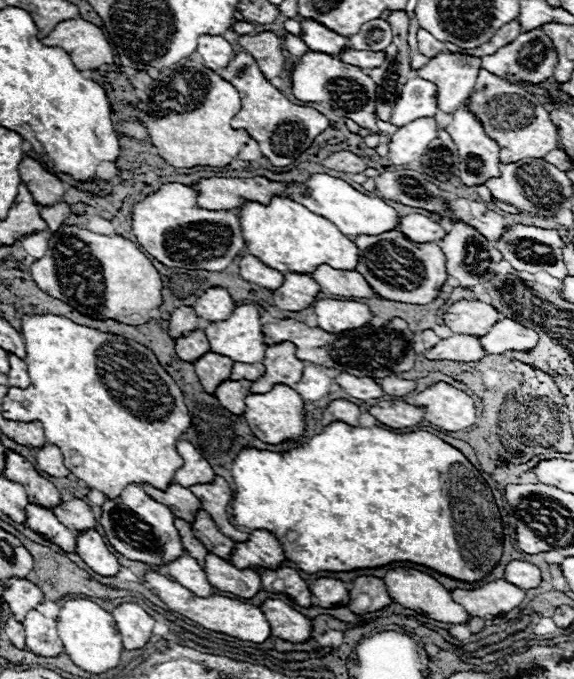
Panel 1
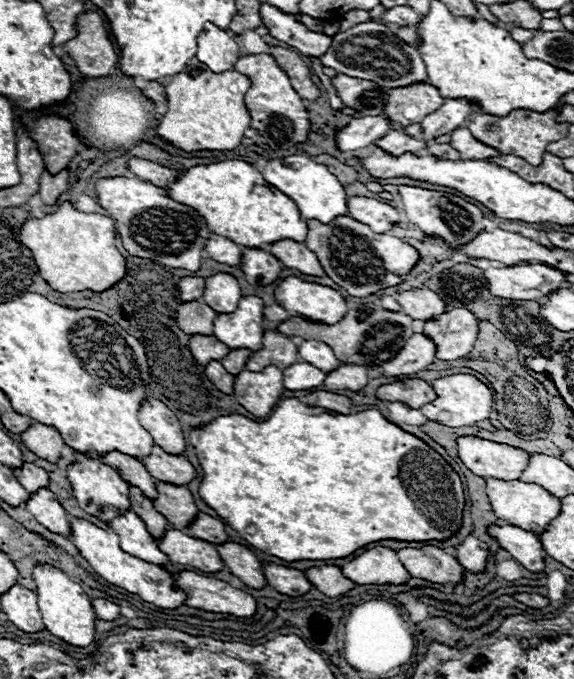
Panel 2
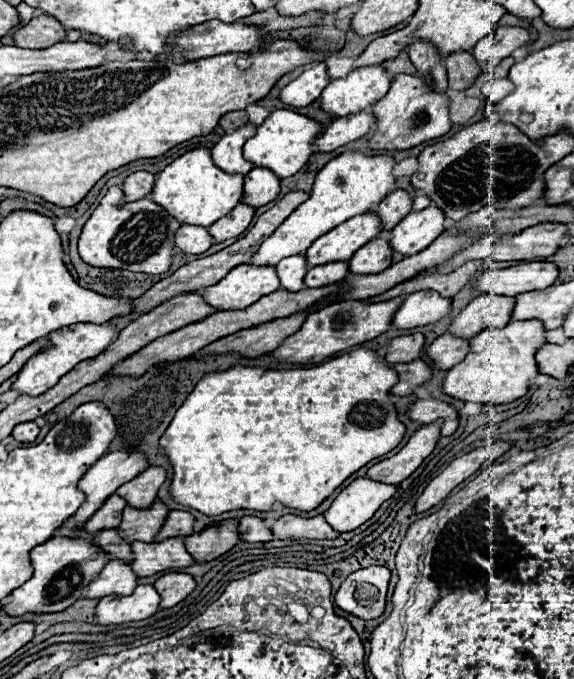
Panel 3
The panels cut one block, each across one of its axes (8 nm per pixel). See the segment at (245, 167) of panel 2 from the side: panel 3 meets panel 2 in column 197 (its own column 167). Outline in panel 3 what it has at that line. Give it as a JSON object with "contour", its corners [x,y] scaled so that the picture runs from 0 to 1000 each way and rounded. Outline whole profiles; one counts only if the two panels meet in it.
{"contour":[[[338,218],[307,233],[272,259],[265,295],[272,295],[272,300],[279,300],[282,306],[293,306],[293,312],[300,312],[300,318],[307,318],[317,330],[366,333],[376,324],[397,318],[397,312],[404,312],[411,300],[418,300],[422,277],[422,256],[397,256],[383,250],[369,239],[369,224],[362,218]]]}

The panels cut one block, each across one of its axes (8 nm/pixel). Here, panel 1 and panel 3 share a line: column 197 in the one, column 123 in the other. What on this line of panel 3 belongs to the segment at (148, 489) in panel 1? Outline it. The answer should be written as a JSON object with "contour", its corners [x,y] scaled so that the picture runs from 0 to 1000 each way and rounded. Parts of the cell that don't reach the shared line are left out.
{"contour":[[[195,728],[171,751],[167,757],[150,769],[150,784],[174,784],[181,778],[206,778],[213,769],[213,754],[220,748],[220,736],[206,728]]]}

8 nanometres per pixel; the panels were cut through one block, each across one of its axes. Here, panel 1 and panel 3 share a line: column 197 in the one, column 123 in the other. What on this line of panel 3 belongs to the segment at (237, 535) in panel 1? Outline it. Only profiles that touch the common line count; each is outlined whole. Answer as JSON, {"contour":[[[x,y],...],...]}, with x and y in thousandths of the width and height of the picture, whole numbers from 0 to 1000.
{"contour":[[[265,686],[251,692],[244,701],[237,701],[237,707],[213,713],[202,725],[209,725],[209,730],[223,736],[223,745],[258,748],[268,739],[272,725],[286,713],[286,707],[289,707],[289,692],[279,686]]]}

